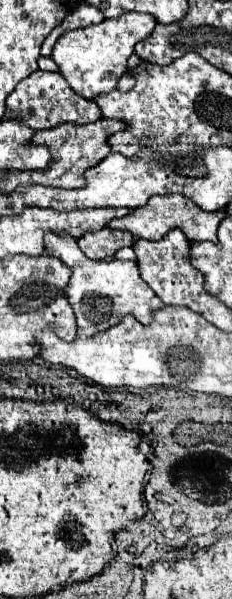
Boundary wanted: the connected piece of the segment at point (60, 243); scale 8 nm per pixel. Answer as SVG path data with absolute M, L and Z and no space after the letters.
M45 233L45 251L55 255L61 263L65 263L71 269L71 281L65 287L65 295L75 311L77 325L83 335L105 331L111 325L117 325L127 313L133 313L135 319L141 323L149 323L153 309L163 307L163 301L139 277L135 261L93 261L81 253L75 237L71 237L69 233Z

